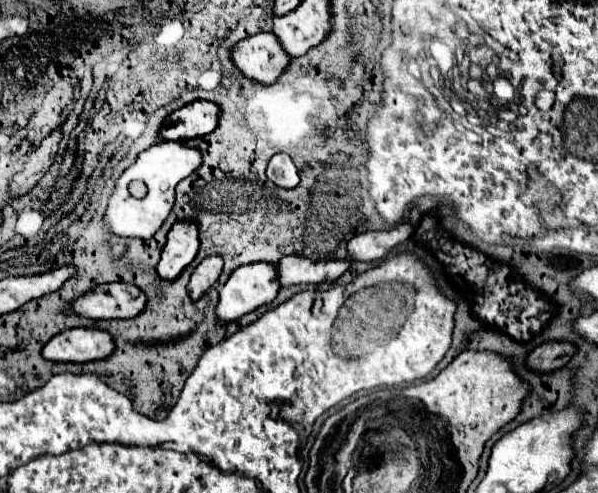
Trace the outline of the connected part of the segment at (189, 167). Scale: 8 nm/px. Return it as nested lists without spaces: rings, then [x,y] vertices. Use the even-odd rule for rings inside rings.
[[[160,142],[138,154],[136,162],[128,166],[122,176],[116,180],[114,190],[108,198],[106,214],[104,214],[104,226],[114,236],[126,236],[126,238],[140,238],[148,240],[156,234],[156,230],[166,220],[168,212],[174,204],[174,188],[180,180],[190,176],[200,166],[200,150],[190,148],[186,144],[176,142]],[[132,180],[142,180],[148,186],[148,194],[142,200],[136,200],[128,192],[128,184]]]

